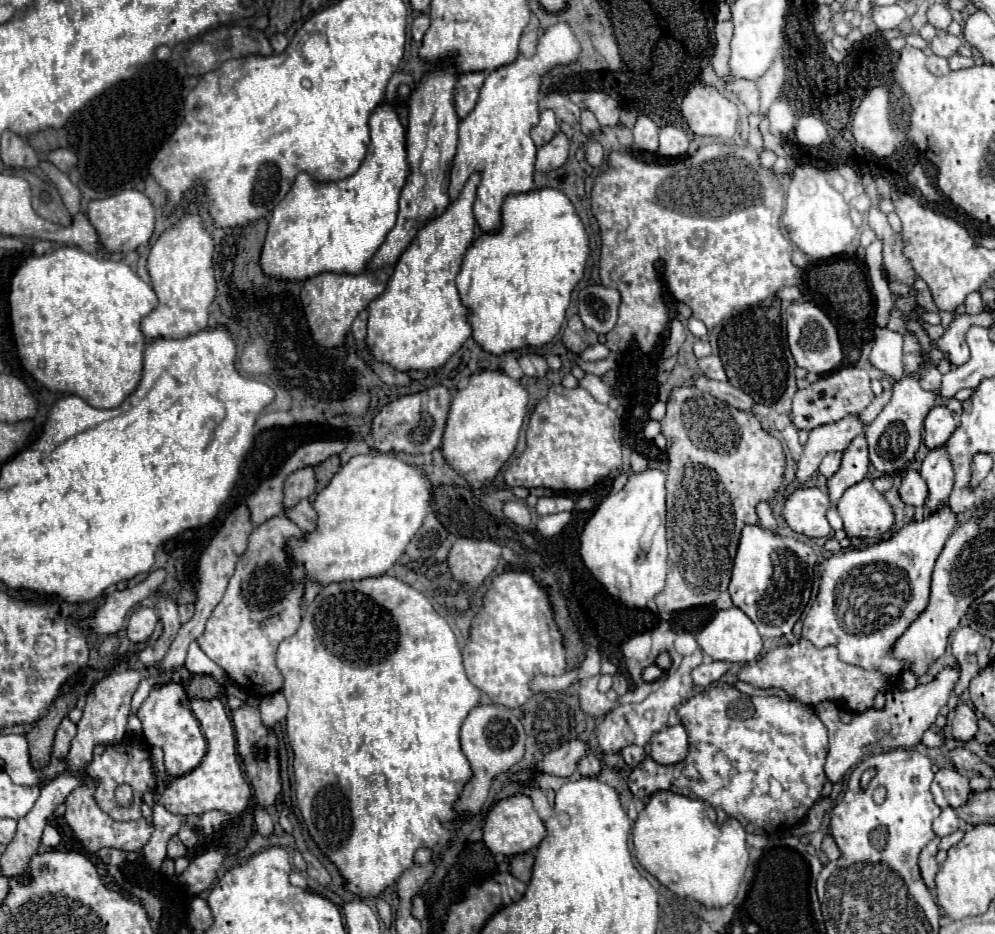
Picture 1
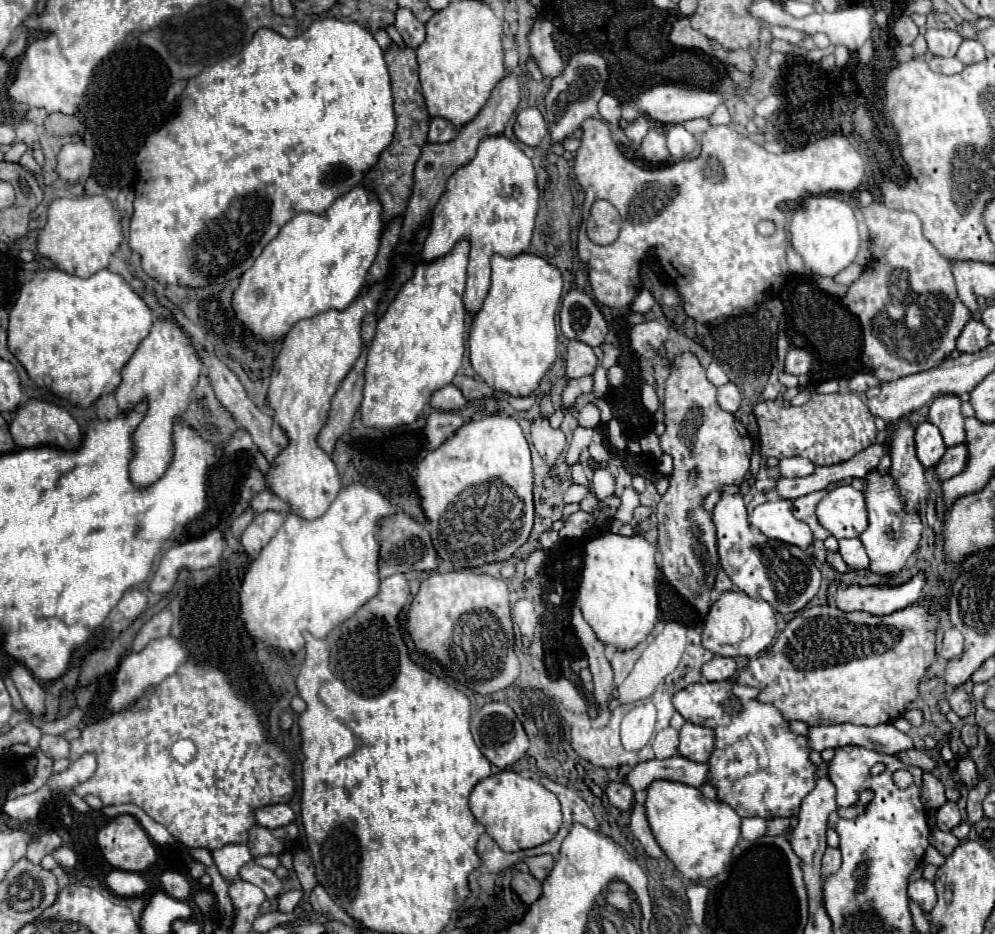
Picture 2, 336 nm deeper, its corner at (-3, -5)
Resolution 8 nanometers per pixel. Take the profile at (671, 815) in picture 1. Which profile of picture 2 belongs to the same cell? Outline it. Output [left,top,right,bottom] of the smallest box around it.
[645,779,741,881]

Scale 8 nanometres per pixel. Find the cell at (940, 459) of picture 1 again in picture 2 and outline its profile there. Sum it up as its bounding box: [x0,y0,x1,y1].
[927,395,965,447]

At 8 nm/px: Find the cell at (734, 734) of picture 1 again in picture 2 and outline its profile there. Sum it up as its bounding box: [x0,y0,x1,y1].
[673,681,815,817]

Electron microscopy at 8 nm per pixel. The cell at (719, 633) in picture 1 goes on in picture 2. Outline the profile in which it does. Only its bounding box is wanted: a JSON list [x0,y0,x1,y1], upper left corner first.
[703,591,777,657]

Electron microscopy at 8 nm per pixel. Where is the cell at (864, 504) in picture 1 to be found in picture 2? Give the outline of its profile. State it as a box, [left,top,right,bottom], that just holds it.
[815,485,867,539]

